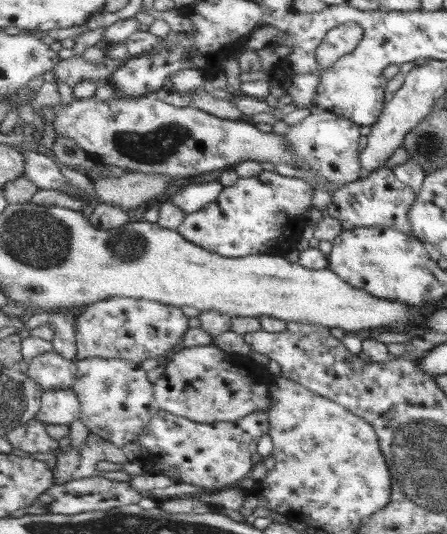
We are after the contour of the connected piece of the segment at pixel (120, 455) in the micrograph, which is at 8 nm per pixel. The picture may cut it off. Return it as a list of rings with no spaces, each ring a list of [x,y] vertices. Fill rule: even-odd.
[[[90,432],[81,452],[83,452],[83,461],[81,467],[75,471],[75,480],[99,475],[97,463],[101,461],[112,461],[121,465],[129,462],[124,448],[117,447],[117,444],[95,432]]]

